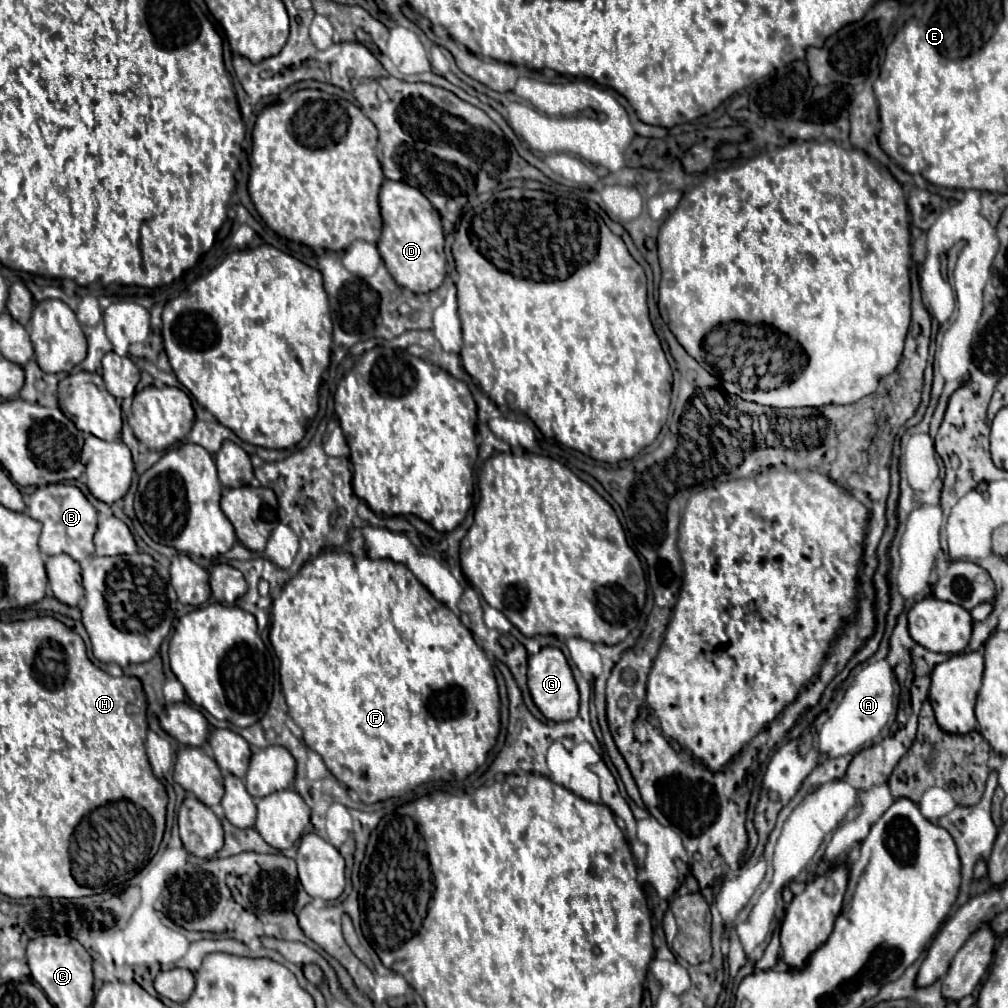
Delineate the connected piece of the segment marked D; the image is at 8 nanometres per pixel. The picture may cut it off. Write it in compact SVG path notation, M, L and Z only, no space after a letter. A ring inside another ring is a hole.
M393 180L383 182L379 192L379 206L383 216L383 232L377 248L393 280L401 284L401 288L409 288L417 294L437 290L443 284L447 266L439 212L435 212L433 204L417 188Z

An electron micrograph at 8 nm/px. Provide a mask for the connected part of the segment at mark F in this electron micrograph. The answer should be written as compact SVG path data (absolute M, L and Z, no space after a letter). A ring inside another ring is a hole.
M323 552L317 558L309 560L299 570L299 574L287 582L281 594L273 600L271 616L273 622L269 639L281 664L281 688L289 706L289 716L303 730L303 742L307 744L307 748L317 752L329 772L345 788L357 792L361 802L373 804L387 798L397 798L431 780L465 780L487 760L487 754L495 746L499 734L499 692L493 666L487 654L475 644L473 634L461 624L459 616L437 602L405 564L397 564L393 560L357 558L355 566L355 558L351 554Z

